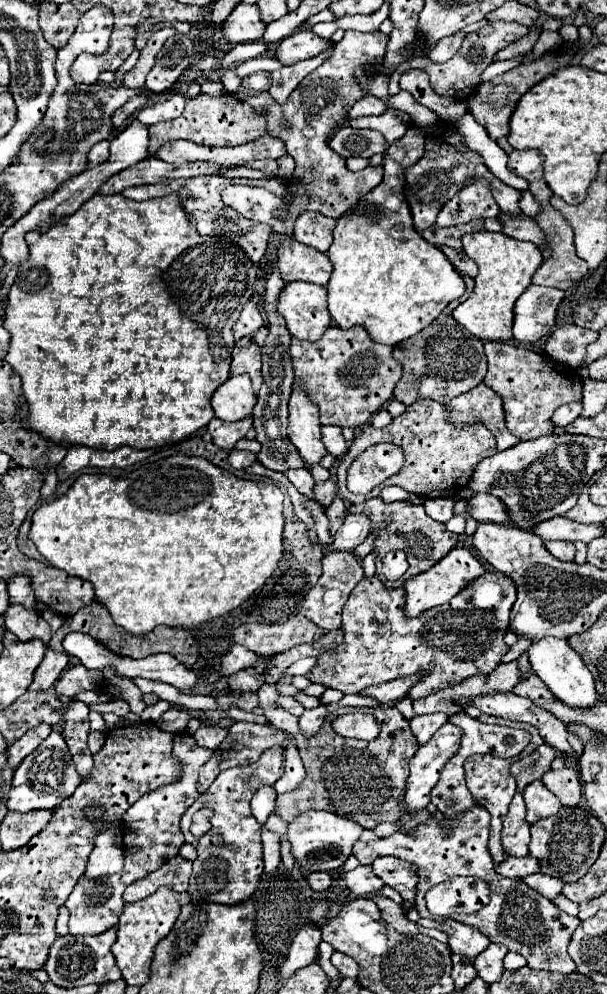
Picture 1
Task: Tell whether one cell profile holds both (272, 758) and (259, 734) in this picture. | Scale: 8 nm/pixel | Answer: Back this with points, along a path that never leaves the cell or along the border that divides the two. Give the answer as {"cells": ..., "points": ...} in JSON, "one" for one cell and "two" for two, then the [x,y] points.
{"cells":"two","points":[[201,794],[209,790],[209,787],[220,772],[232,769],[233,767],[244,767],[255,763],[267,749],[275,745],[284,744]]}

